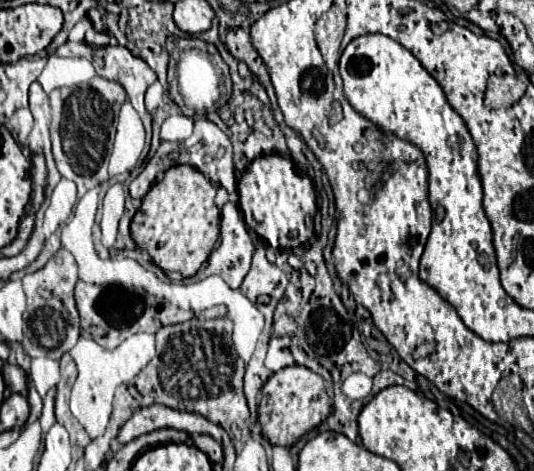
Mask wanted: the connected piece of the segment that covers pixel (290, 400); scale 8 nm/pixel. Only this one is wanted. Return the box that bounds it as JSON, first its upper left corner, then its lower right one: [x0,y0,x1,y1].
[259,365,331,447]

